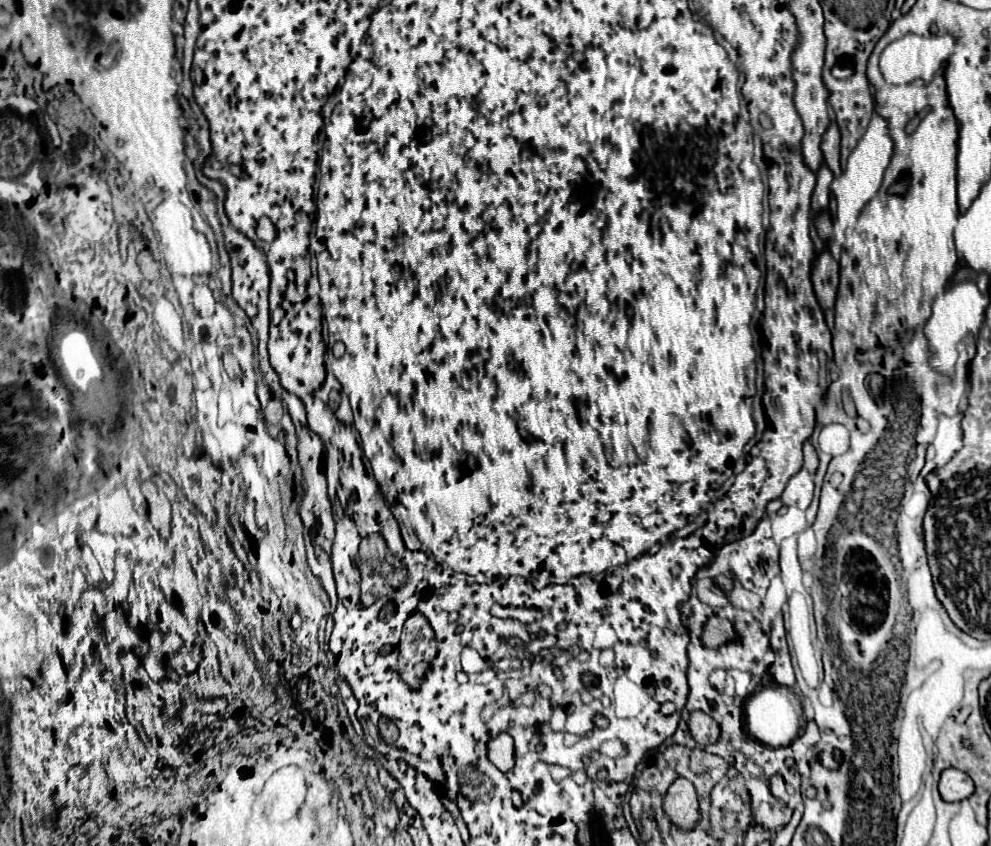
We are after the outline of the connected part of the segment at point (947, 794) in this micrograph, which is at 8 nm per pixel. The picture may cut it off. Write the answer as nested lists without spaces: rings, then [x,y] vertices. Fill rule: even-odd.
[[[955,768],[943,770],[941,780],[939,780],[939,792],[945,802],[967,800],[973,794],[973,788],[975,788],[975,784],[965,772],[955,770]]]

